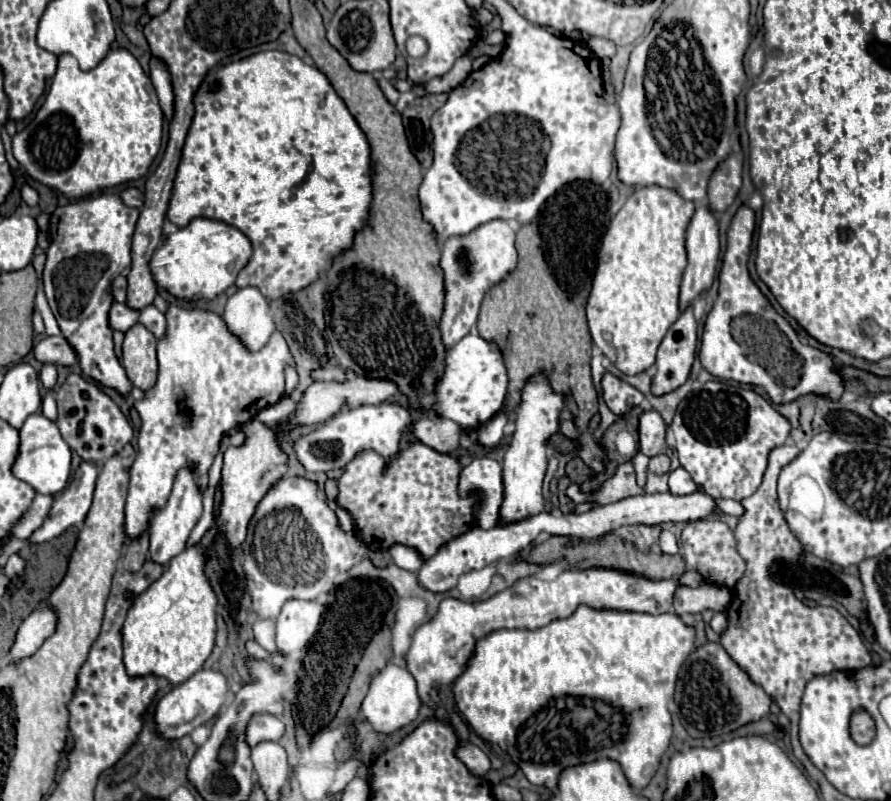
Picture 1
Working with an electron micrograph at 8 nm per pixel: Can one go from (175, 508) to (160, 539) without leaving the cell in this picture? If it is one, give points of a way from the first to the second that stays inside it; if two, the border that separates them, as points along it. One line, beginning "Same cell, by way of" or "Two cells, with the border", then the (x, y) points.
Same cell, by way of (168, 523)

